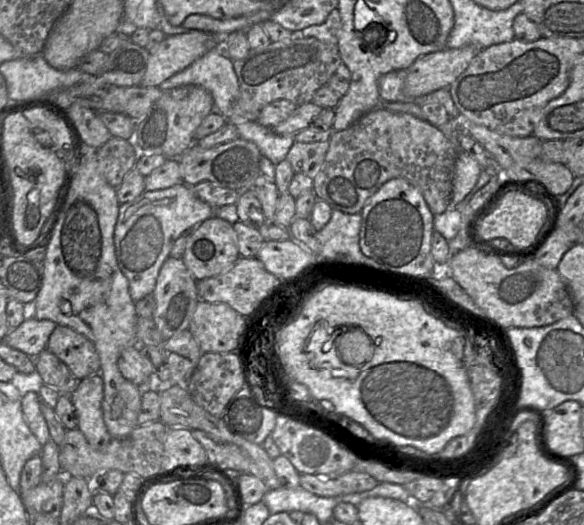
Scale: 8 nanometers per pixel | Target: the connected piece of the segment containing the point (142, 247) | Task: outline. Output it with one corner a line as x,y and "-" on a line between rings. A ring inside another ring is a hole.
186,184
144,191
134,200
120,204
114,230
115,256
119,269
128,280
129,293
134,302
153,294
159,271
169,257
175,240
214,215
231,224
239,220
235,204
213,208
199,199
192,187

